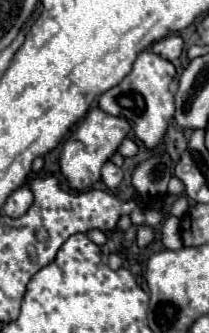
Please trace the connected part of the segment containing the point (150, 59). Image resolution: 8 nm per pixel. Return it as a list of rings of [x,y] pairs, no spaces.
[[[143,51],[143,53],[139,53],[139,57],[135,61],[133,71],[119,85],[115,85],[113,89],[109,89],[107,93],[101,95],[99,107],[109,115],[127,119],[131,123],[137,139],[141,143],[145,143],[147,147],[155,147],[163,139],[167,125],[171,123],[173,113],[175,113],[173,95],[169,91],[173,77],[175,77],[175,65],[171,61],[159,57],[151,51]]]

